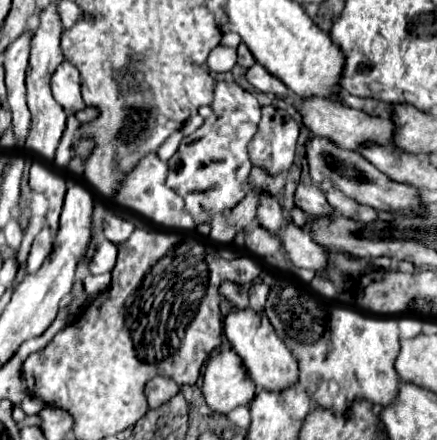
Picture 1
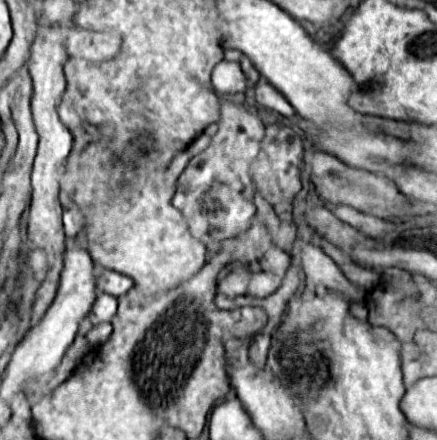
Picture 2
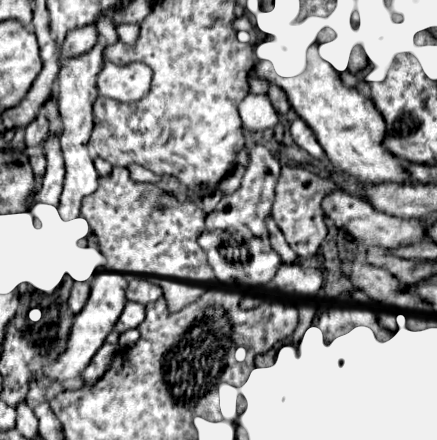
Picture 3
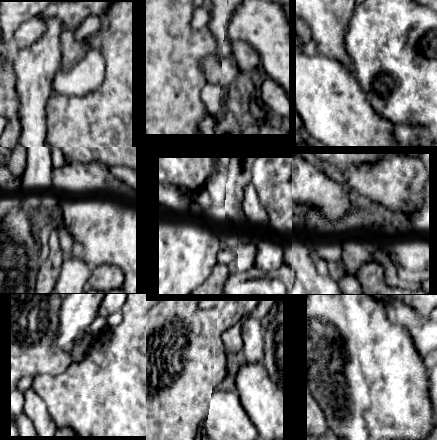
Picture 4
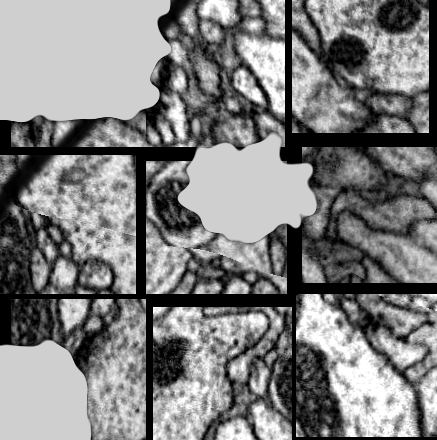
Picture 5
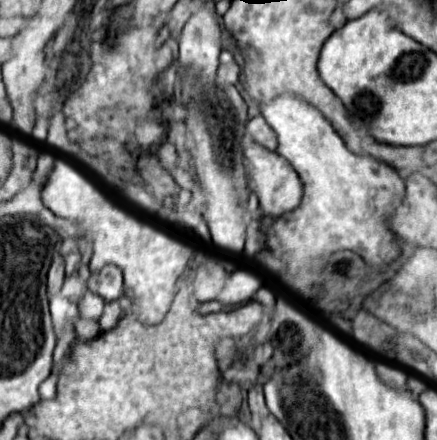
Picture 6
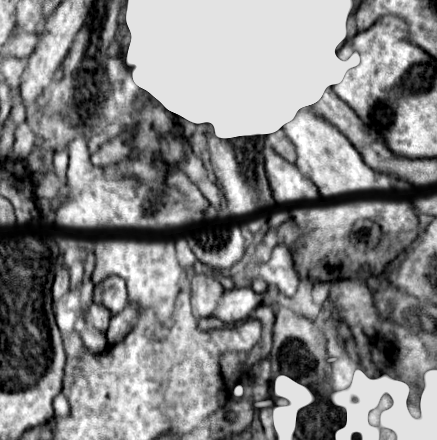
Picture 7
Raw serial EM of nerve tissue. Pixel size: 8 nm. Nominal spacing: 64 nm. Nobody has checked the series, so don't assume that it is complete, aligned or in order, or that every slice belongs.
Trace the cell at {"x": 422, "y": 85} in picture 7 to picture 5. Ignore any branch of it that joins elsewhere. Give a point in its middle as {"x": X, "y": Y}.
{"x": 378, "y": 38}

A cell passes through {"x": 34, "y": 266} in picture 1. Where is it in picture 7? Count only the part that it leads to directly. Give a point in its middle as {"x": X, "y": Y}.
{"x": 62, "y": 283}

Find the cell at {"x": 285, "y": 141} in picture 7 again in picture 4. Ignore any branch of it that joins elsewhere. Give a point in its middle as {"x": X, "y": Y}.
{"x": 273, "y": 94}

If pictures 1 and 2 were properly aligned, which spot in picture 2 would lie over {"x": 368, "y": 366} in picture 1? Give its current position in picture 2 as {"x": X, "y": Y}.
{"x": 373, "y": 408}

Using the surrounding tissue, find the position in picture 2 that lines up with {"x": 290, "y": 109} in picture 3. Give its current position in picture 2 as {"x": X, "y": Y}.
{"x": 261, "y": 75}

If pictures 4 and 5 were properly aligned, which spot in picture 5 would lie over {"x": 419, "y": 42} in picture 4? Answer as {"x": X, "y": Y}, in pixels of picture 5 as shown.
{"x": 381, "y": 14}

